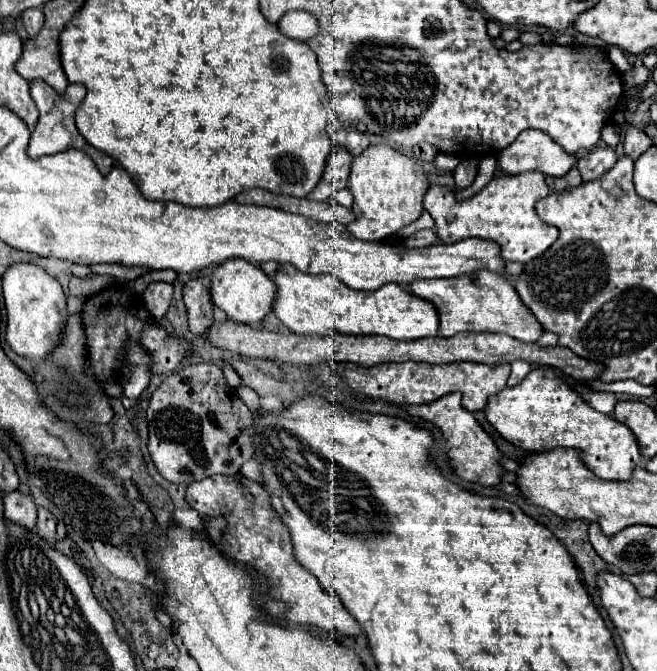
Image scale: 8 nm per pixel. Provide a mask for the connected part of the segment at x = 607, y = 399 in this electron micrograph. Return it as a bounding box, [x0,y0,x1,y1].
[584,393,616,413]

